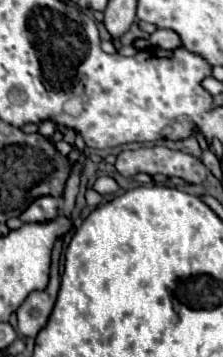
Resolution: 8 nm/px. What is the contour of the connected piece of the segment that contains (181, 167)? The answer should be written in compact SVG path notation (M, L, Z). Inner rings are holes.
M137 148L137 150L123 150L117 156L115 168L121 176L133 178L139 172L145 174L165 174L165 176L179 176L185 182L201 184L207 176L207 168L203 162L191 154L185 154L181 150L169 150L169 148Z

